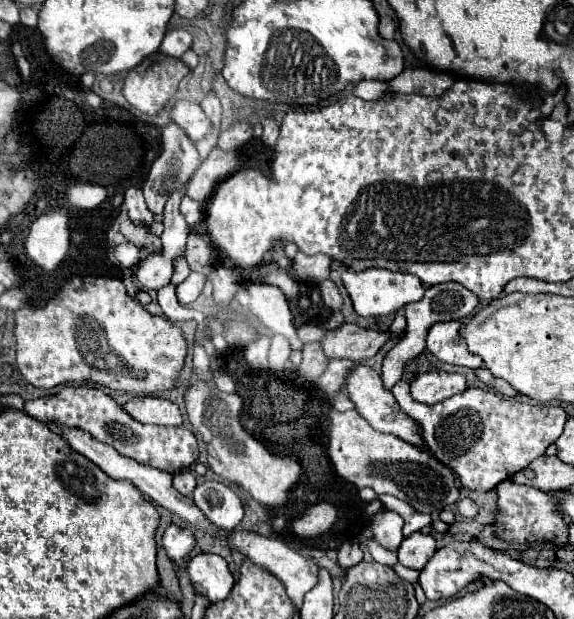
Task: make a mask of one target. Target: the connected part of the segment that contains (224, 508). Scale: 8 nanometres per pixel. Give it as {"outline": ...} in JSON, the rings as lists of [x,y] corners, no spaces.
{"outline":[[[204,481],[192,495],[196,507],[222,531],[236,531],[244,519],[244,507],[238,495],[218,481]]]}

